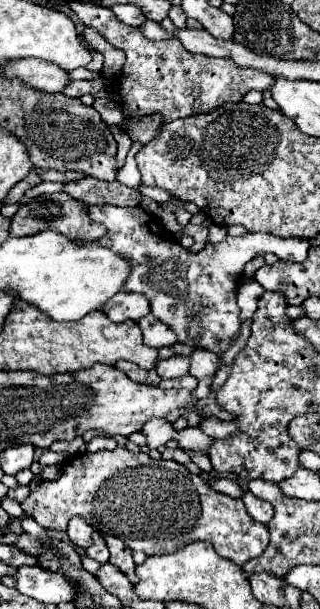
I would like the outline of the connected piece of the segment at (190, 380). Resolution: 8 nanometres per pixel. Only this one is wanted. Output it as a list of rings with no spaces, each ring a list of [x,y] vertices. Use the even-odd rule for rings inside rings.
[[[186,375],[186,377],[180,377],[180,379],[170,379],[170,381],[160,381],[160,387],[162,389],[174,389],[174,387],[182,387],[182,389],[188,389],[188,391],[194,391],[198,385],[198,381],[192,377],[192,375]]]

